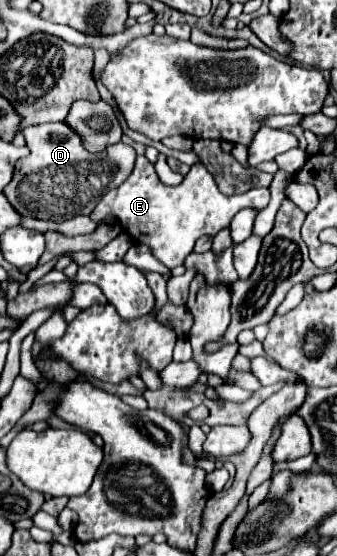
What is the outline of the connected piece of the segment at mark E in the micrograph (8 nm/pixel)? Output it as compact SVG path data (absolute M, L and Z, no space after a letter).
M139 155L135 159L135 169L133 173L129 175L129 179L119 185L117 189L111 189L107 195L103 195L103 199L97 203L95 211L89 215L91 219L95 219L97 223L103 221L103 219L115 219L119 221L119 225L129 231L131 239L135 243L143 243L151 249L153 257L157 261L161 261L167 269L173 269L177 265L183 265L183 259L193 251L193 245L195 241L201 237L201 235L217 235L219 229L223 227L229 227L231 219L235 217L237 211L245 209L245 207L255 207L255 209L265 209L267 203L270 201L270 191L269 188L252 188L243 193L243 195L233 195L233 197L227 197L227 195L221 195L217 191L217 185L213 183L213 177L211 173L205 169L205 165L201 161L197 161L195 165L191 165L191 171L183 177L183 183L175 185L175 187L167 187L163 183L157 181L157 175L155 175L155 169L153 165L149 163L147 157Z

